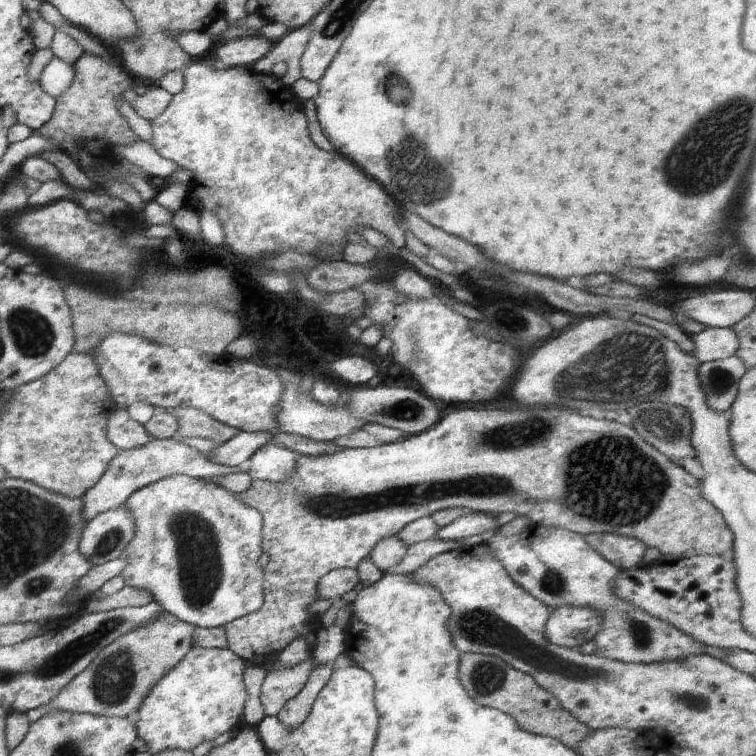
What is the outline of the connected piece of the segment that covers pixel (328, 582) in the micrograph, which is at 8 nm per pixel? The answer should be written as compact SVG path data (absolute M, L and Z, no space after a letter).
M342 567L331 570L318 581L318 598L333 601L356 588L359 583L359 574L356 569Z

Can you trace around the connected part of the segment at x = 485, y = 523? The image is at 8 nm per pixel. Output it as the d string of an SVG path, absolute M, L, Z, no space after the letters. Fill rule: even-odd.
M464 512L448 526L442 527L434 540L463 541L468 537L482 534L486 531L498 531L502 525L499 524L497 516L486 513Z

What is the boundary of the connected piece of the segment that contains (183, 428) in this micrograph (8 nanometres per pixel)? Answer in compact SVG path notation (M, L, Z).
M177 406L166 411L170 411L177 418L177 432L182 437L212 439L221 445L240 432L191 406Z

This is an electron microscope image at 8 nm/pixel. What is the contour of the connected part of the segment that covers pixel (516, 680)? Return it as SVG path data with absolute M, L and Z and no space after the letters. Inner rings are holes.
M460 653L459 679L475 703L509 714L524 730L558 739L572 750L591 733L589 726L575 719L551 692L538 686L533 676L512 668L497 656Z

